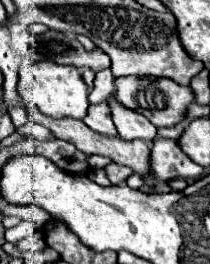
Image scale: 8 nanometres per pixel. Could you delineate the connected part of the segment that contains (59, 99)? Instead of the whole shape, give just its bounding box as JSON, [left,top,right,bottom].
[17,62,89,118]

